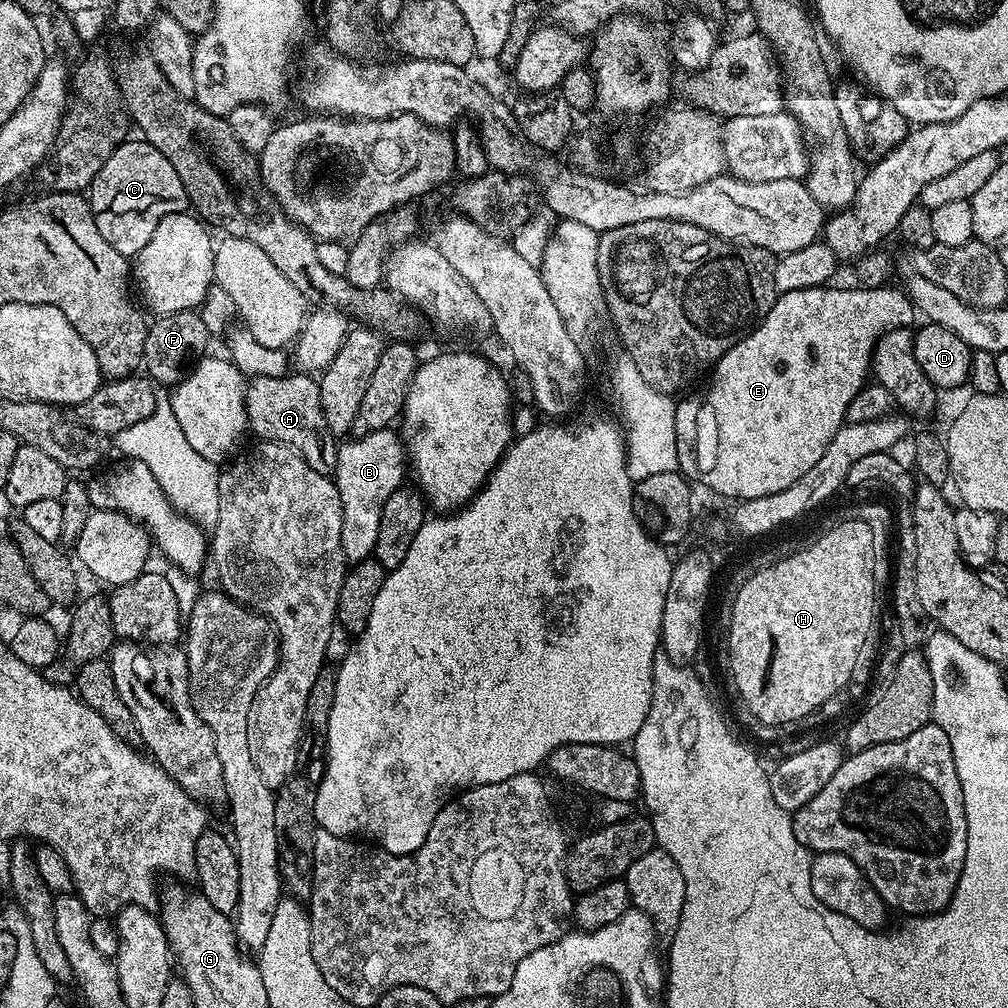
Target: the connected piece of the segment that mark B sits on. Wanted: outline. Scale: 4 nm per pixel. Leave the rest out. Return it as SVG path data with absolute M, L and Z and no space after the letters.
M383 428L365 436L349 439L336 450L334 479L342 502L342 550L348 562L367 560L376 551L378 522L382 522L382 506L386 498L405 483L406 444L395 436L392 428Z

